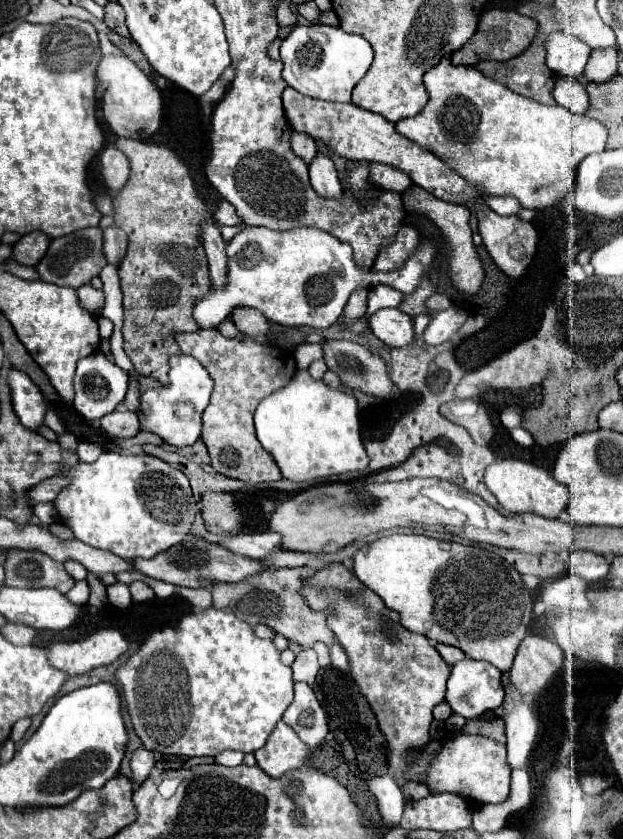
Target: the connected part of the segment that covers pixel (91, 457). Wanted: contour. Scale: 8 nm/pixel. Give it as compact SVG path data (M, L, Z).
M80 441L80 443L78 443L76 453L78 453L78 459L80 459L82 463L94 463L94 461L100 457L102 447L100 447L100 445L96 445L96 443Z

